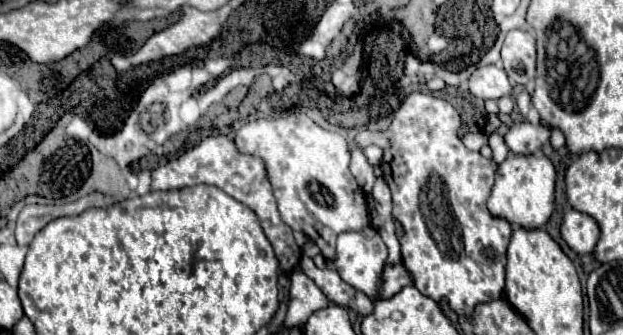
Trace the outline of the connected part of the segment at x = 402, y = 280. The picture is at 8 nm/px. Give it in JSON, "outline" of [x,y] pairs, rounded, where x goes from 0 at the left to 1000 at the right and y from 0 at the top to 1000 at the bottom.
{"outline":[[[640,785],[640,791],[621,791],[618,809],[615,809],[615,851],[612,851],[612,869],[608,869],[608,887],[615,893],[624,893],[631,887],[634,875],[640,875],[647,857],[660,851],[660,827],[657,815],[650,809],[650,797]]]}

